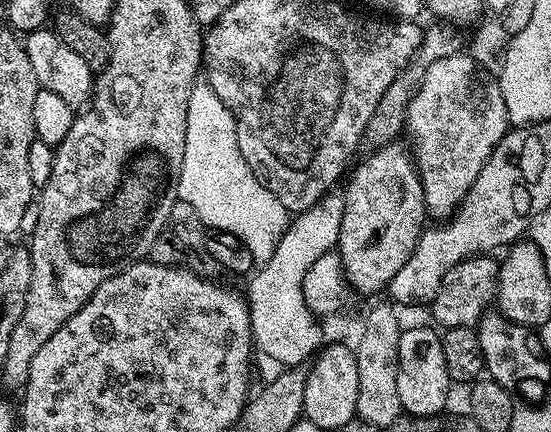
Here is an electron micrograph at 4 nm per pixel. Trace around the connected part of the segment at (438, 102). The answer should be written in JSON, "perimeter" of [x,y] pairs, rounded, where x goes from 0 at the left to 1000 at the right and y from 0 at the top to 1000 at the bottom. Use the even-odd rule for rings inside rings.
{"perimeter":[[[902,181],[889,192],[889,215],[820,211],[820,225],[809,215],[780,211],[764,192],[737,245],[733,287],[735,310],[744,310],[751,384],[766,412],[773,486],[788,512],[808,512],[831,486],[849,438],[857,438],[857,419],[871,410],[871,391],[927,292]]]}

